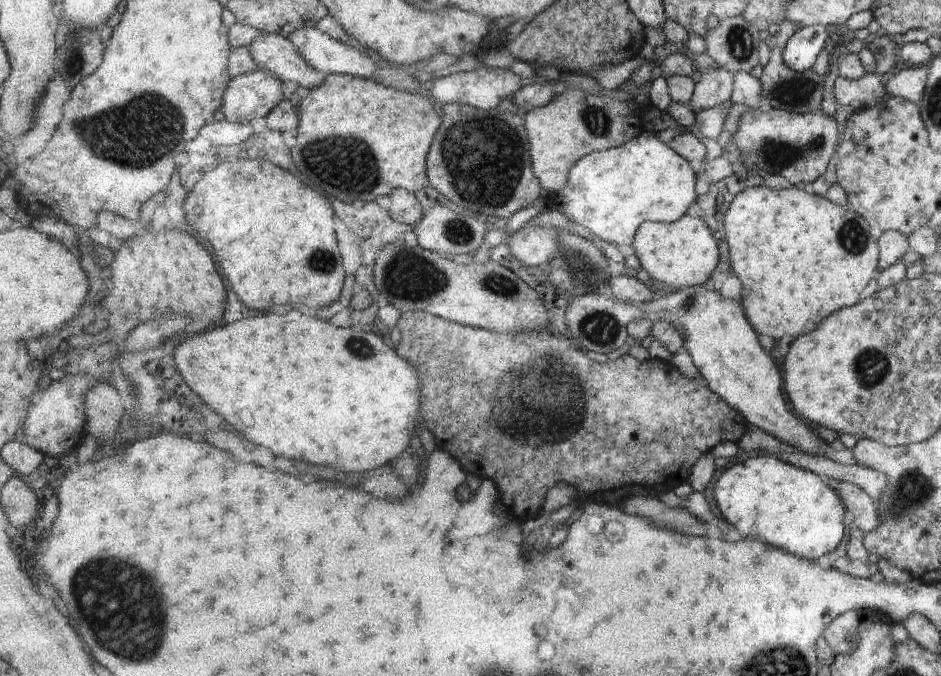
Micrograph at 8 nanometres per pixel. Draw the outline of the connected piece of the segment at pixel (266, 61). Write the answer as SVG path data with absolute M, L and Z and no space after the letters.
M262 33L249 50L259 69L273 72L283 82L293 81L311 89L321 86L327 77L303 58L290 38L277 33Z

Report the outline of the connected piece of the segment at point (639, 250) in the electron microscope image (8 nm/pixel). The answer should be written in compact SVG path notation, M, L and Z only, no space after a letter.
M683 216L674 223L646 222L635 235L634 250L641 267L655 282L663 282L673 289L703 285L711 270L718 266L717 247L708 225L699 217Z

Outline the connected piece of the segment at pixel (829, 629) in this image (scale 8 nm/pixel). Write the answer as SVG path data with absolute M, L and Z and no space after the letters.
M843 612L823 628L823 638L835 655L847 654L853 650L857 642L857 626L861 622L860 613Z

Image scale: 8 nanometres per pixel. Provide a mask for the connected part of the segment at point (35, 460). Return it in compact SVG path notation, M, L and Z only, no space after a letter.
M11 441L2 448L2 459L14 468L18 475L33 474L45 460L45 454L21 441Z

